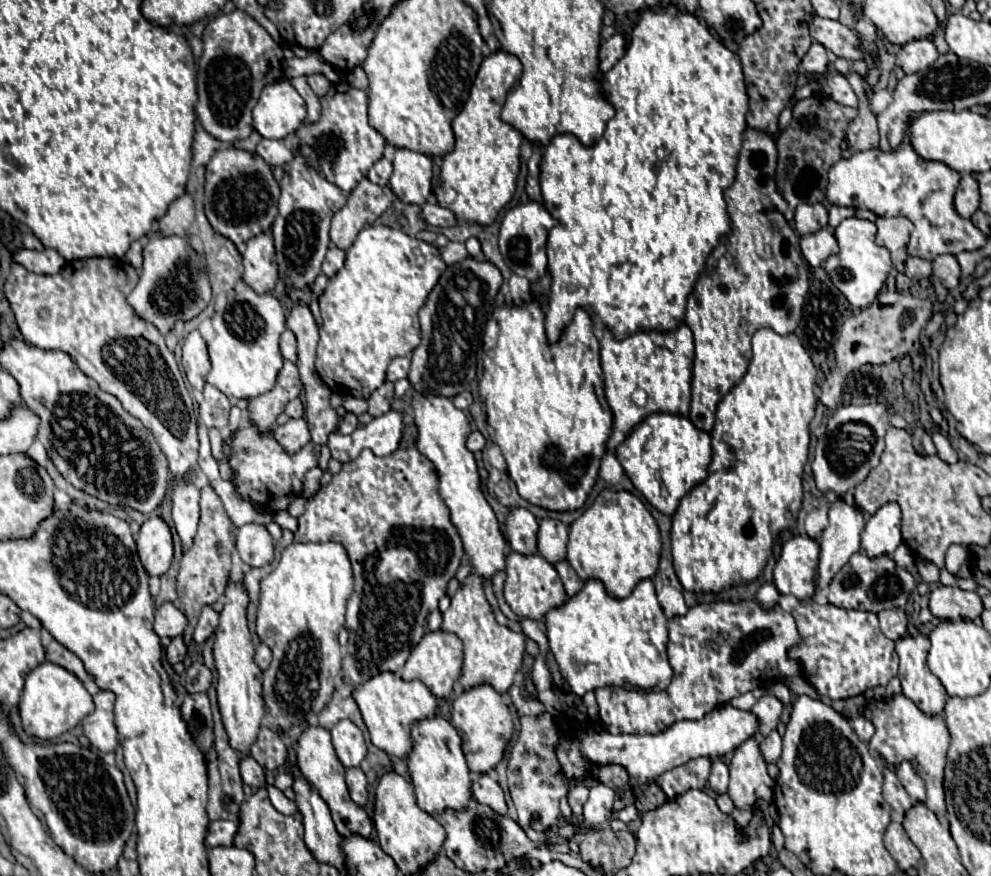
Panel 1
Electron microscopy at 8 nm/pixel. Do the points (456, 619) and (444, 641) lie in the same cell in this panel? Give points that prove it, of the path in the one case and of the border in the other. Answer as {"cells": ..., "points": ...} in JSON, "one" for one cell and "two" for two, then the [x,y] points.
{"cells":"two","points":[[441,629],[456,634],[463,644],[463,668],[458,684]]}

